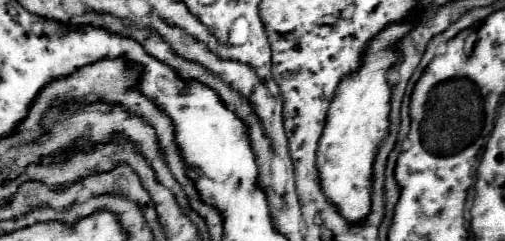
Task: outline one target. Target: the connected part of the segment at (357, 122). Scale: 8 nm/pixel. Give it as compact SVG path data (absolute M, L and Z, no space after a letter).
M393 23L385 27L371 43L365 53L363 67L347 75L339 87L337 95L331 101L323 137L317 151L317 167L321 175L321 187L327 199L339 209L345 219L361 221L371 207L371 173L373 159L379 149L379 143L387 137L389 131L389 97L391 85L387 81L389 69L399 61L399 53L393 51L393 45L411 31L410 23Z

